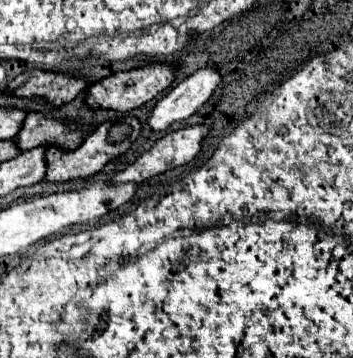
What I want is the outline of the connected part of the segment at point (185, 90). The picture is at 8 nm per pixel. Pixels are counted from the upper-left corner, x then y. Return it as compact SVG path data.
M198 69L156 103L148 117L148 127L152 131L164 131L172 123L188 119L208 101L218 83L220 73L216 69Z

